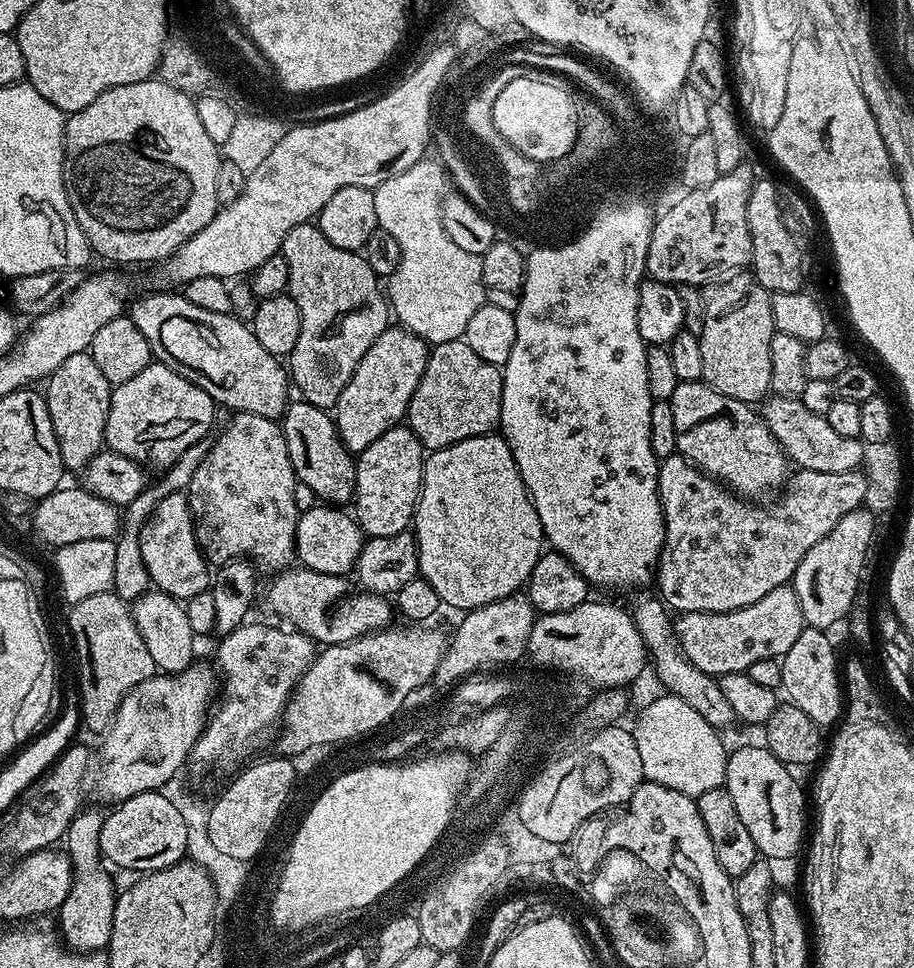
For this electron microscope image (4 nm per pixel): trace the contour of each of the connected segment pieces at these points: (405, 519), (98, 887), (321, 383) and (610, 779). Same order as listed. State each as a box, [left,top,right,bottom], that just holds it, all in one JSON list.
[[354,426,425,538],[56,808,118,952],[282,223,390,410],[522,728,645,846]]

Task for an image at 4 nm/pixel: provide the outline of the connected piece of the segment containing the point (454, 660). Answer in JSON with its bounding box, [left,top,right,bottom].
[434,594,537,690]

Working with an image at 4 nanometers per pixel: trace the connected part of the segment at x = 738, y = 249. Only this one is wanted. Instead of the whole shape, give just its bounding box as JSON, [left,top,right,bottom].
[646,166,754,286]

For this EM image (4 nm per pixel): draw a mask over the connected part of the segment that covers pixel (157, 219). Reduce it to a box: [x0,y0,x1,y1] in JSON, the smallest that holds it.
[64,82,221,266]

